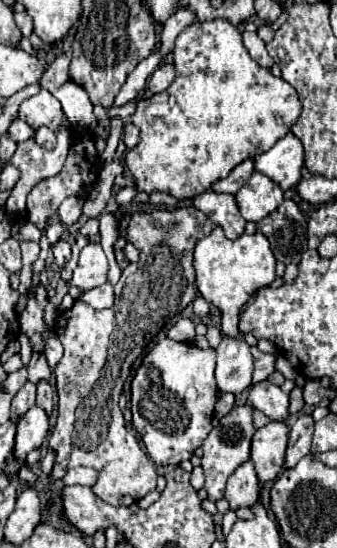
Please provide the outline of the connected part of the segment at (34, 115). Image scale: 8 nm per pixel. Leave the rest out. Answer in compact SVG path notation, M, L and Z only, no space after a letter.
M40 89L38 95L26 99L20 105L18 119L26 121L32 129L48 127L48 129L56 131L62 125L62 121L64 121L64 113L62 113L60 101L56 97L52 97L50 91Z

